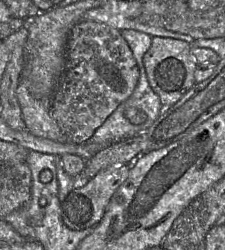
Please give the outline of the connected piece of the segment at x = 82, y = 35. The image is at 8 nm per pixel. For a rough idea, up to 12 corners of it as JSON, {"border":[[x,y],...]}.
{"border":[[119,29],[70,31],[51,115],[87,142],[139,68]]}

